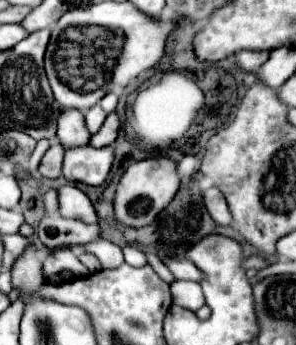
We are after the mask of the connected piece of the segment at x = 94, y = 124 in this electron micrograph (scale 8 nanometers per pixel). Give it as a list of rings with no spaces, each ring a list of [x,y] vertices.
[[[98,104],[86,112],[86,126],[88,126],[88,130],[92,134],[96,134],[100,130],[104,120],[106,120],[106,114],[104,114],[104,110]]]

